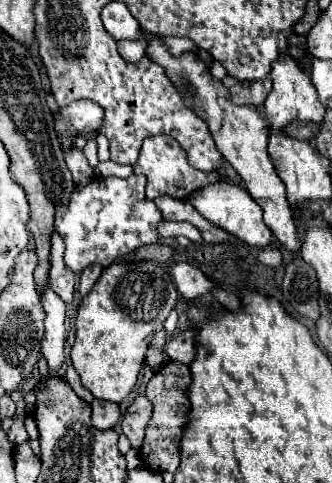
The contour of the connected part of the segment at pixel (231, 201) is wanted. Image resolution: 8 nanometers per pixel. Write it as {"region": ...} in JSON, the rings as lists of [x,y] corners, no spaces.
{"region":[[[223,181],[223,199],[221,199],[219,187],[209,185],[209,187],[203,187],[195,193],[191,193],[189,201],[209,223],[225,229],[227,233],[235,235],[243,243],[247,243],[251,247],[267,247],[271,243],[271,231],[267,231],[267,225],[263,223],[263,209],[255,203],[255,199],[245,189]]]}

